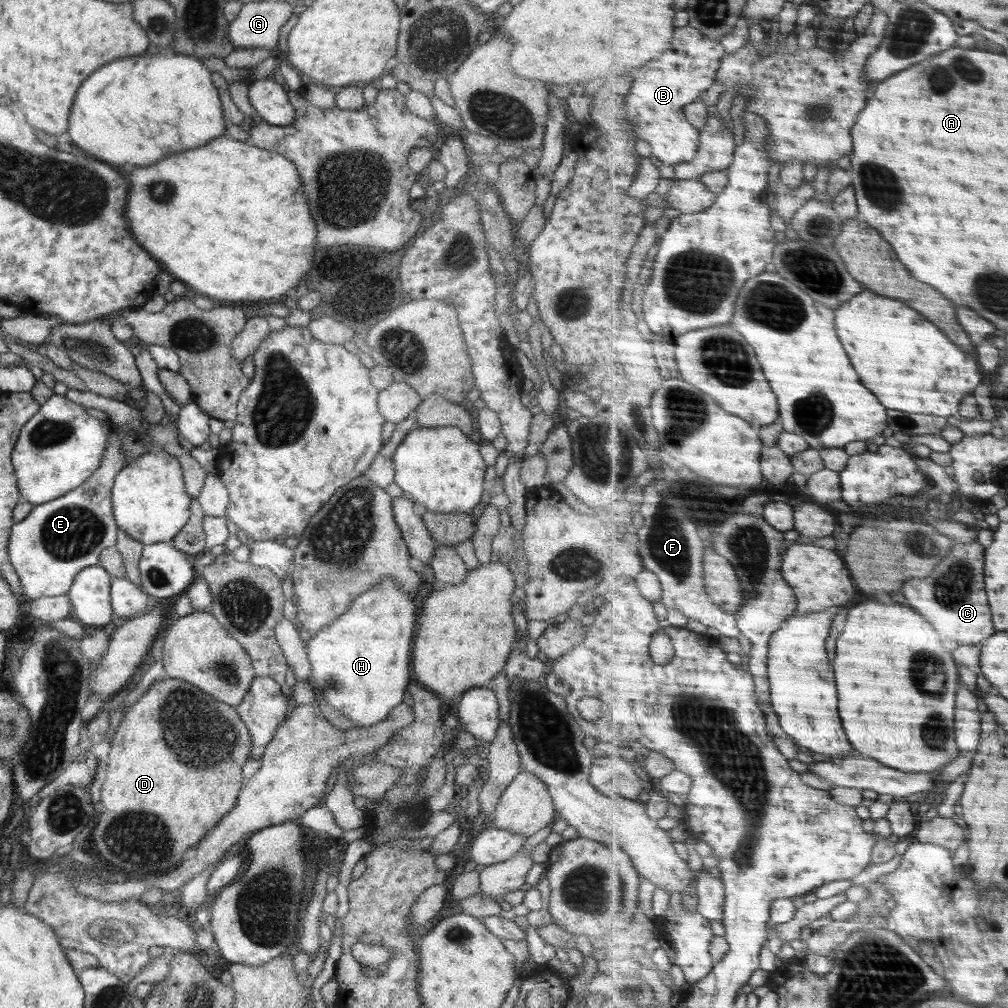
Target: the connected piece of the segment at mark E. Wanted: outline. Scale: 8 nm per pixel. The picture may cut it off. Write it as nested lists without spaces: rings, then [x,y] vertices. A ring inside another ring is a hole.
[[[106,414],[105,423],[110,433],[100,467],[81,487],[53,501],[34,505],[26,518],[12,525],[8,560],[22,583],[24,594],[31,600],[67,595],[78,572],[87,566],[99,565],[102,551],[116,544],[119,528],[112,508],[112,486],[118,472],[126,466],[122,440],[128,431],[114,425],[111,414]]]

